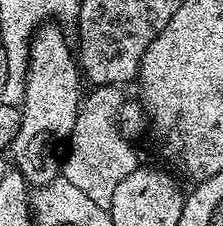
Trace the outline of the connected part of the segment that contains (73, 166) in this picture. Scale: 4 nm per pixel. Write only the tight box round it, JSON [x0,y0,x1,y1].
[63,85,139,207]

